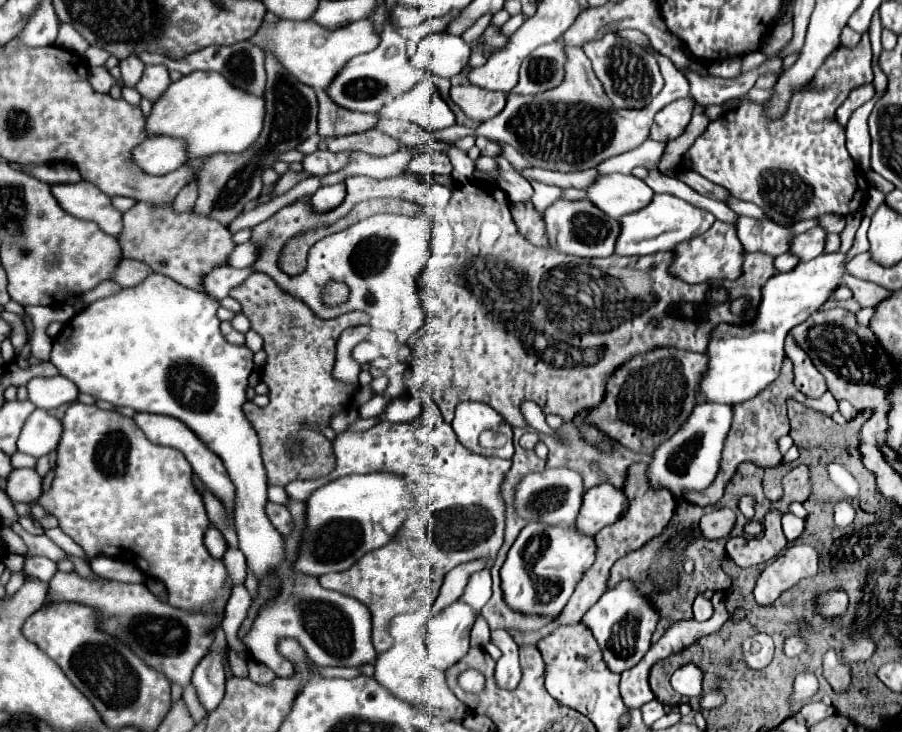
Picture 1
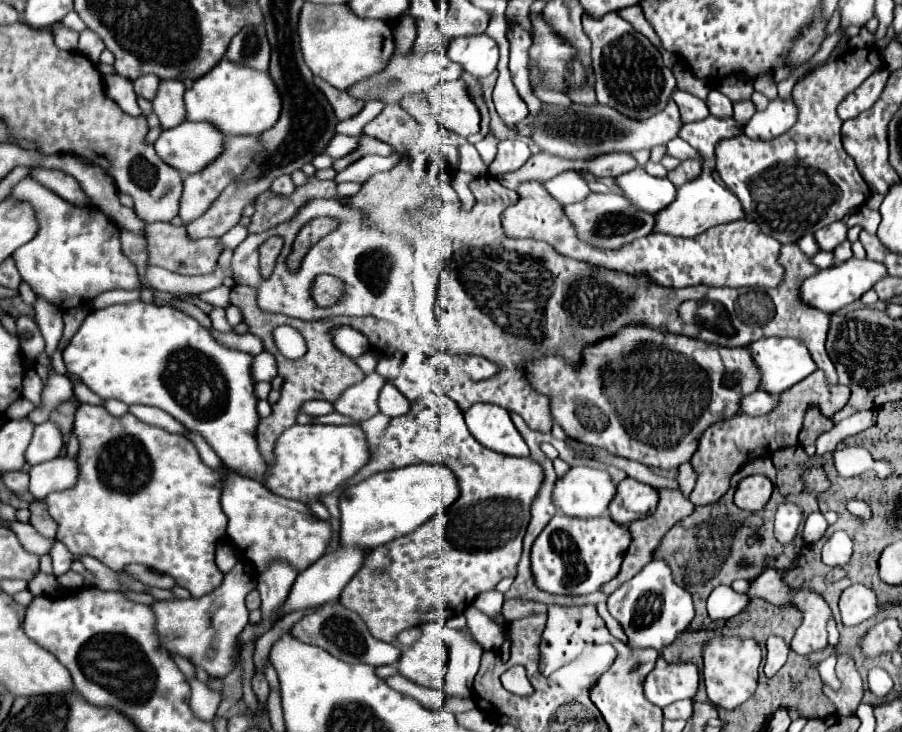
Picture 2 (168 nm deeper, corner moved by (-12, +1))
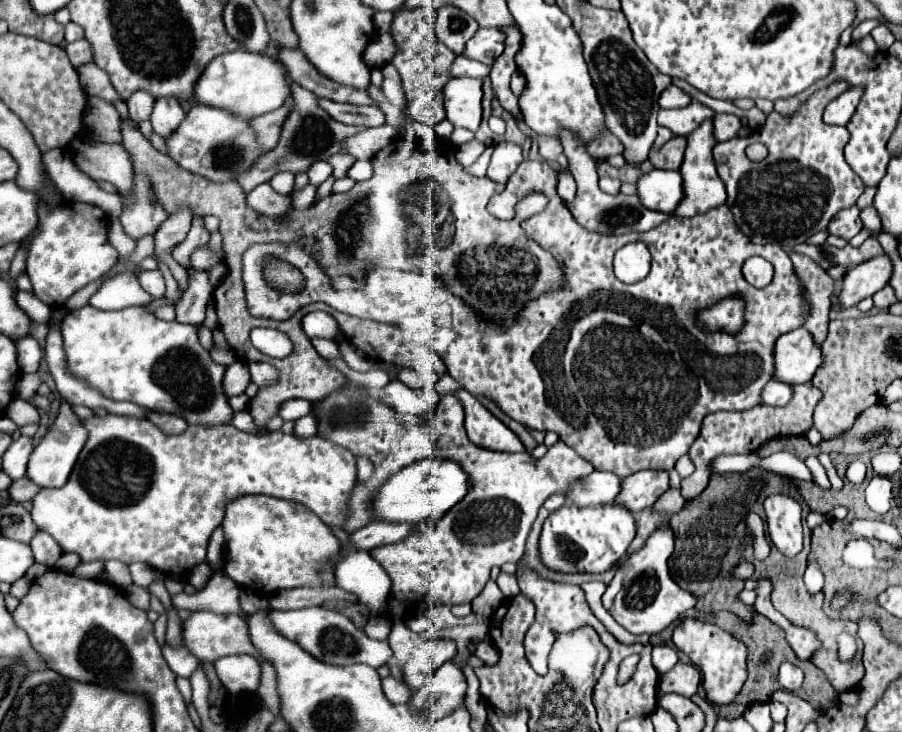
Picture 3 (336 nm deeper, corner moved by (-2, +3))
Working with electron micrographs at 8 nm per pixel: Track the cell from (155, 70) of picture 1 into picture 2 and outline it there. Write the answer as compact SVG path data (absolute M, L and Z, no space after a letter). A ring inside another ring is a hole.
M161 81L159 93L153 99L153 111L161 121L163 129L177 127L185 121L185 107L183 107L183 93L185 87L181 81Z

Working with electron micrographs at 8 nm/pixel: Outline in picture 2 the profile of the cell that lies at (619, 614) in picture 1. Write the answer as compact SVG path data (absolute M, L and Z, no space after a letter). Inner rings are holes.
M663 559L649 561L635 577L625 581L615 593L609 595L607 607L609 613L623 625L633 649L653 647L661 651L663 647L673 643L677 633L689 627L695 615L691 593L675 585L675 581L671 579L671 569Z

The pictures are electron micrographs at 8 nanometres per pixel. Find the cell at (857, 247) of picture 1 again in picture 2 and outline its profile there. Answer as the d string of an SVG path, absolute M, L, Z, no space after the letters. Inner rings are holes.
M867 205L861 207L861 209L855 209L855 211L849 211L843 221L847 225L863 225L863 229L867 233L877 233L877 227L879 227L879 213L869 209Z

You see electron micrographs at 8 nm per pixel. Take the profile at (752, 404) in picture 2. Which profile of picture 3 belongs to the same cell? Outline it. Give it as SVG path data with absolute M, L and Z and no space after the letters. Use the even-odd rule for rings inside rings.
M771 379L761 391L761 403L763 405L781 407L781 405L787 405L789 399L791 399L791 387L781 383L781 381L775 381L775 379Z

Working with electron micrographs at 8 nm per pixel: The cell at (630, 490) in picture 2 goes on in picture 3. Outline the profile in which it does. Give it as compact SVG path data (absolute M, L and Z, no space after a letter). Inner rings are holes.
M639 471L621 481L621 491L613 505L623 505L629 511L643 511L651 507L669 487L665 471Z

